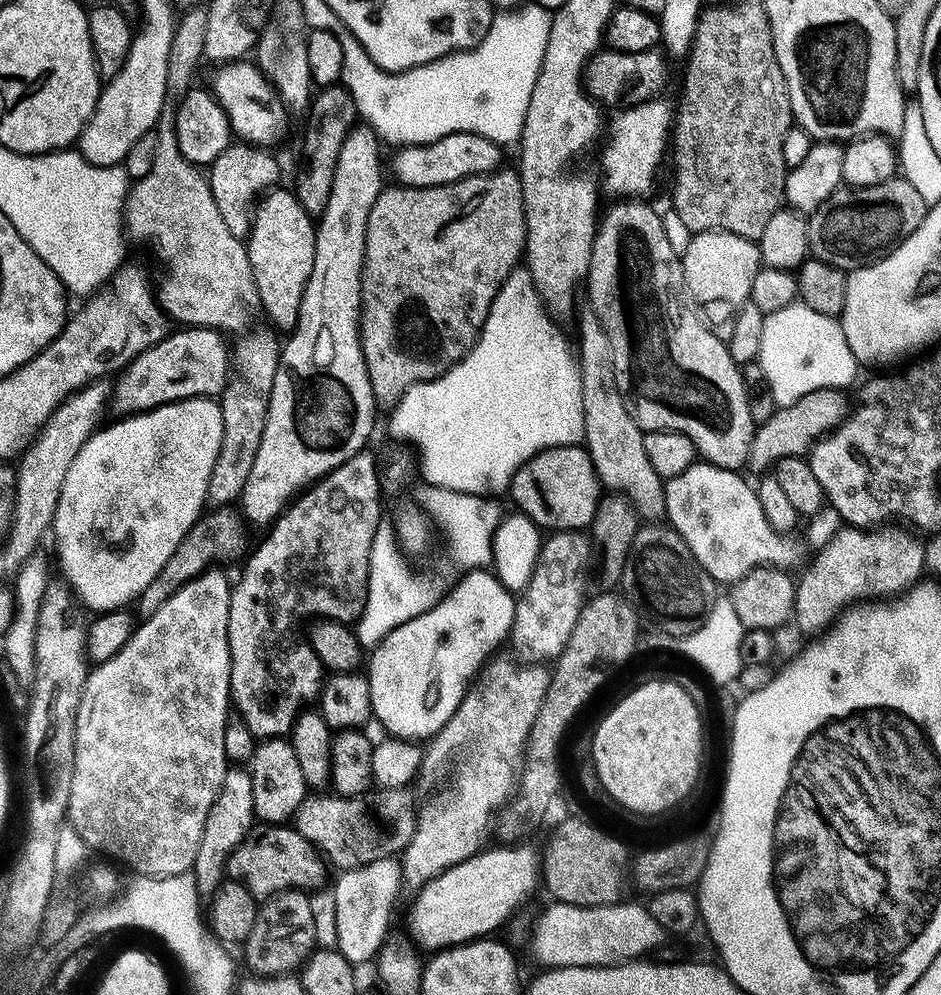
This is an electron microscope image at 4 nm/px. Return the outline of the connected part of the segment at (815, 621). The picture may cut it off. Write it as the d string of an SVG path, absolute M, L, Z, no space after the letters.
M842 526L826 543L819 545L816 557L812 560L808 572L804 572L795 581L796 601L792 607L794 624L804 632L820 634L831 625L832 621L844 611L845 608L857 602L868 602L873 598L892 598L903 593L921 579L920 572L924 567L924 544L916 541L917 537L911 531L900 526L880 526L875 530L865 530L851 526Z

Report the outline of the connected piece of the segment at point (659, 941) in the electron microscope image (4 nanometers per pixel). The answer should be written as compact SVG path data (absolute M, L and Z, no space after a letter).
M549 903L549 908L536 920L536 929L532 932L532 956L544 970L553 968L611 968L613 964L627 964L641 959L643 952L652 954L664 944L664 927L649 914L647 907L641 904L603 904L593 908L579 908L573 904Z

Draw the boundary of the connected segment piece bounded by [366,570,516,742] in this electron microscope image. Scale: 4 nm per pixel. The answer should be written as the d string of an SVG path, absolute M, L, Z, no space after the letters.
M468 570L452 592L439 597L432 609L418 618L410 618L402 626L390 630L376 648L371 649L366 660L366 675L370 686L370 702L375 723L385 728L389 737L409 742L424 742L442 730L446 722L458 710L470 681L484 667L492 652L500 643L509 639L514 622L516 601L513 593L505 588L491 571Z

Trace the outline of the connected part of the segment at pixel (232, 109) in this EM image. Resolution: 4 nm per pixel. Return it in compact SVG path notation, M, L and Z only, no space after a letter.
M229 62L219 65L212 76L210 91L222 106L232 124L232 131L241 141L253 146L272 146L284 132L286 105L269 84L264 73L252 62Z

